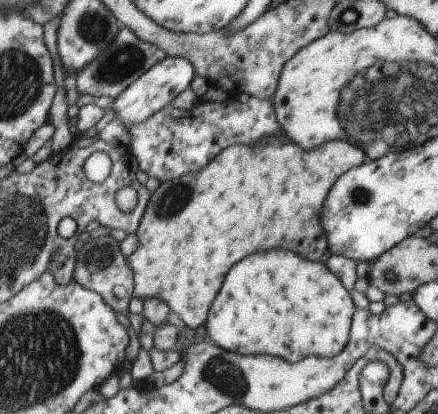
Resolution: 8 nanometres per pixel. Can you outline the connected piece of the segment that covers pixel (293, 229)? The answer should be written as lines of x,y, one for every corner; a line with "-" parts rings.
281,131
276,137
264,137
251,145
227,146
202,170
161,182
152,192
136,232
138,250
128,256
134,270
133,296
143,300
150,297
163,300
182,327
196,329
205,324
224,276
244,256
282,246
304,258
319,261
329,248
326,231
321,225
320,210
324,198
341,174
367,160
365,151
347,138
329,140
312,150
304,150

